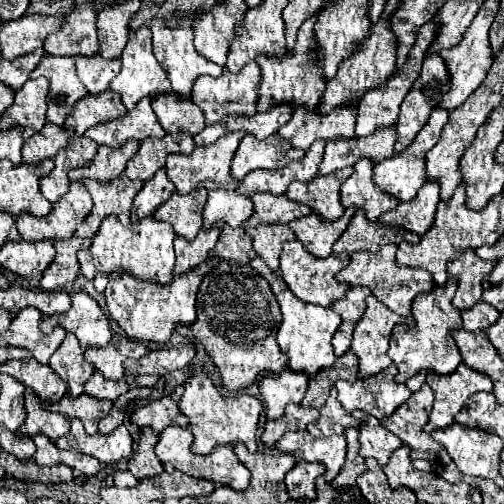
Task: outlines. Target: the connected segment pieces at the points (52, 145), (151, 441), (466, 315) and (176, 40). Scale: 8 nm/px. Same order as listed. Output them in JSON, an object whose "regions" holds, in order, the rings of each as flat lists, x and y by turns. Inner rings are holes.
{"regions":[[[46,122,46,126,28,138,22,146,22,160,24,162,40,162,42,158,54,158,54,154,60,148,66,148,66,142,74,136,72,128,56,126,52,122]],[[144,428,140,442,136,446,136,450,130,454,128,458,128,470,136,476,136,478,144,478,144,476,156,476,160,474,162,462,158,460,158,456,154,454,154,446,158,442,158,434,154,434,152,428]],[[478,302,478,306,472,306,470,310,462,312,466,330,486,330,488,326,492,326,498,320,498,316,500,316,500,312,486,302]],[[180,16,180,18,182,18,182,22,176,28,170,28,160,18,150,20,148,26,152,28,152,34,154,34,154,54,156,54,158,62,160,62,160,66,166,70,166,74,168,74,168,78,172,82,172,90,182,94,184,98,188,98,190,96,190,86,194,84,194,78,202,76,202,74,210,74,210,76,218,78,218,74,222,74,222,68,196,52,196,48,192,44,192,40,194,40,192,18,190,16]]]}

